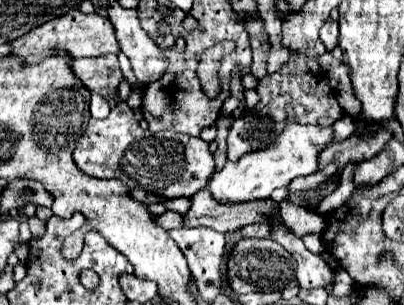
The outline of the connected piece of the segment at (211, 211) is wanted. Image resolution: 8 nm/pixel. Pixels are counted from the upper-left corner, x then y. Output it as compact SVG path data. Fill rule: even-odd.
M205 187L193 195L193 205L185 213L185 227L209 227L219 233L231 233L249 223L267 223L273 211L277 211L277 205L271 201L227 203L215 199Z

